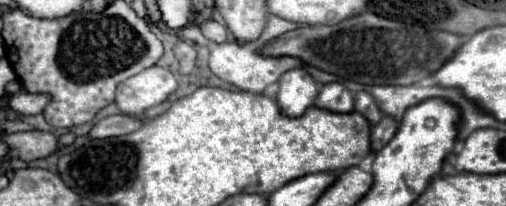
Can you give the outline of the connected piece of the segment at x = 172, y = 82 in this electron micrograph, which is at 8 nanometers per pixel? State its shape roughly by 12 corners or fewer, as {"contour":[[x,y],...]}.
{"contour":[[161,66],[117,86],[123,114],[139,116],[177,90],[177,78]]}

